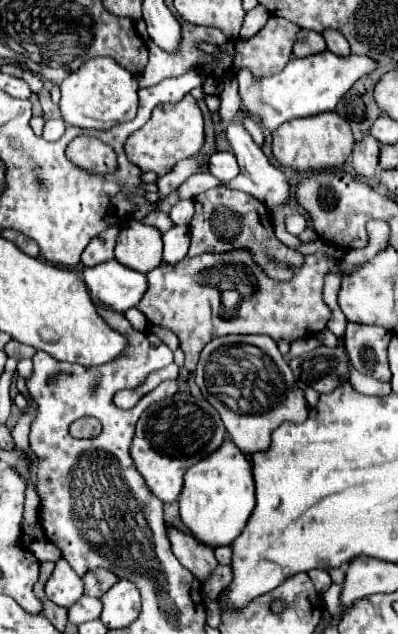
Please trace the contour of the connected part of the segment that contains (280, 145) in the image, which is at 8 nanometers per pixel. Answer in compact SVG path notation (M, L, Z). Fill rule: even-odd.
M335 111L311 115L311 117L303 117L303 119L291 119L289 123L283 123L273 133L273 153L275 153L277 161L293 167L297 171L339 167L351 155L353 143L355 143L355 139L353 139L349 123L343 117L339 117Z

